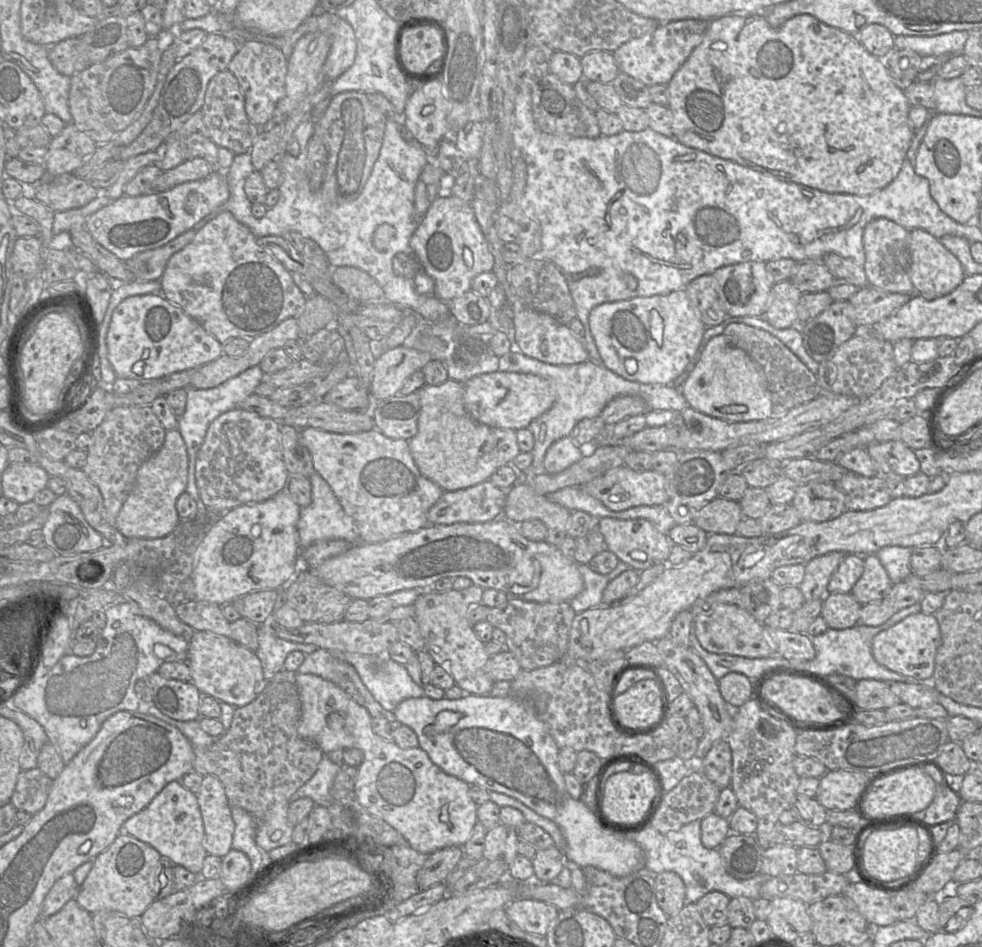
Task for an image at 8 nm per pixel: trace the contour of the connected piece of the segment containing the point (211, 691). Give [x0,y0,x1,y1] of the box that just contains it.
[187,631,264,707]

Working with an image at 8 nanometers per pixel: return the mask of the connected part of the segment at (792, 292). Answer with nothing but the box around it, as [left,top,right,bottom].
[761,280,802,329]

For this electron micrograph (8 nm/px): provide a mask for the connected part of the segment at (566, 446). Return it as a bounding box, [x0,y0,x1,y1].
[543,436,590,474]

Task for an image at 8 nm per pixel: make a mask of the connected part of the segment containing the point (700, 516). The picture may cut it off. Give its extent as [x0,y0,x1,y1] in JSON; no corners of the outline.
[692,497,744,534]

